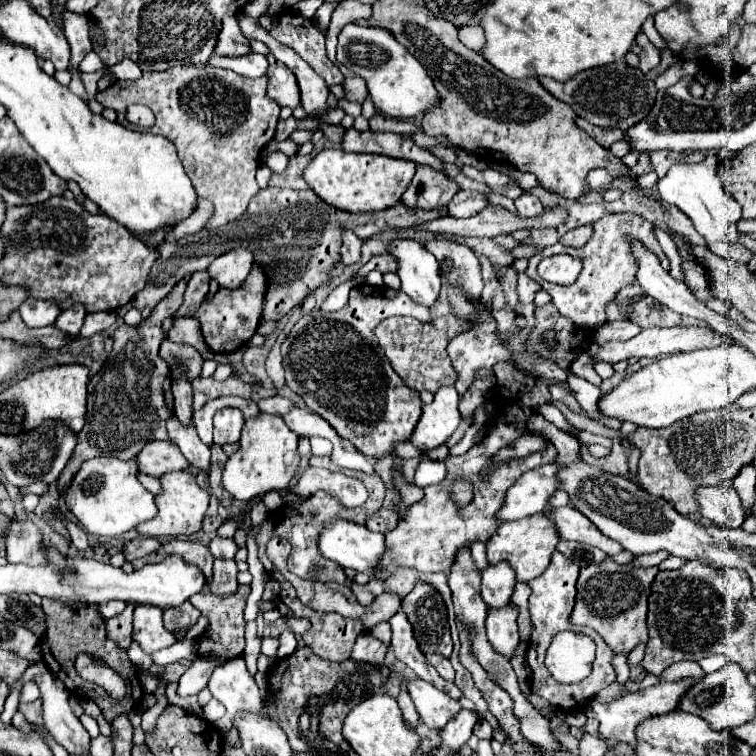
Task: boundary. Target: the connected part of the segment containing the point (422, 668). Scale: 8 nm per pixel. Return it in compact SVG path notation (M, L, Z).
M397 611L389 619L389 623L391 623L391 629L393 629L393 651L395 651L395 657L399 661L403 661L405 665L409 665L417 673L417 677L421 677L423 681L429 681L431 685L435 685L437 689L445 691L453 699L459 699L461 697L461 691L455 687L455 683L441 679L441 675L437 675L435 667L431 667L425 661L425 655L421 653L415 637L413 637L413 629L407 623L405 613L403 611Z

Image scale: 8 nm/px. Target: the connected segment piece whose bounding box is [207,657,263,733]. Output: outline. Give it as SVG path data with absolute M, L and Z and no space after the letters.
M235 657L235 659L227 661L225 665L215 667L207 687L211 689L213 697L217 701L221 701L227 709L223 721L217 721L217 727L221 733L231 729L237 713L241 713L241 711L261 713L263 711L259 687L255 683L255 677L247 671L243 657Z

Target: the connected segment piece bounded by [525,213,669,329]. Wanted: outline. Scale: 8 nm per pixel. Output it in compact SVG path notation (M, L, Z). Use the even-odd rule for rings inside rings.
M607 213L599 221L593 223L591 239L581 249L577 249L577 253L575 253L575 255L581 255L585 259L585 267L581 269L581 273L579 273L575 283L563 287L563 285L555 285L555 283L543 281L537 275L537 265L539 265L541 259L545 259L549 255L555 255L559 251L563 251L563 253L565 251L573 251L573 247L567 247L567 245L561 245L561 243L545 247L541 253L533 255L529 259L529 267L527 267L525 273L531 279L535 279L551 295L555 307L559 309L559 313L563 317L571 319L581 329L599 329L607 321L607 317L605 317L607 305L617 297L617 293L623 287L627 287L627 285L631 285L635 281L637 259L633 257L633 245L629 245L629 243L633 243L633 241L641 243L643 241L643 247L647 251L651 251L653 255L657 255L659 261L661 261L661 267L665 267L669 271L669 259L661 251L661 247L659 247L659 243L657 243L657 239L655 239L651 229L653 229L653 225L647 219L643 219L643 217L635 215L635 213Z

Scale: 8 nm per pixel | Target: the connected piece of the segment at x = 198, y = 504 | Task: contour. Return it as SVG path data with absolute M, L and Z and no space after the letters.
M179 471L161 477L163 495L157 497L157 515L151 521L145 521L137 527L137 531L145 537L179 537L179 535L193 535L201 529L201 521L209 509L209 493L199 487L191 473Z

